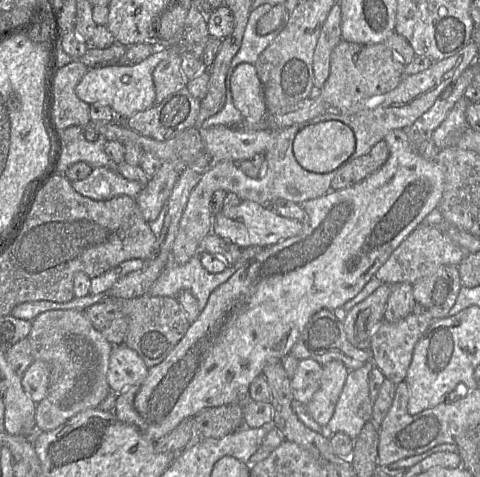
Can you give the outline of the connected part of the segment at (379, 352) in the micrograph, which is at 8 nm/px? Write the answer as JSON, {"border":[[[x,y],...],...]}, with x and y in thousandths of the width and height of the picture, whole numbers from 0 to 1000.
{"border":[[[854,656],[829,675],[810,677],[798,671],[783,686],[771,706],[775,757],[779,767],[788,769],[796,778],[804,795],[825,807],[844,799],[858,757],[863,727],[900,675],[902,669],[896,662]]]}

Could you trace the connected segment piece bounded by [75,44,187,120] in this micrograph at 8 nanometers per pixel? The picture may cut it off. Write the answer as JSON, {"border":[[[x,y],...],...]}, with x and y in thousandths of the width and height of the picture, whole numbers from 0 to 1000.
{"border":[[[379,94],[346,101],[313,115],[306,124],[277,136],[233,136],[185,143],[156,182],[160,203],[181,218],[210,216],[229,222],[242,245],[265,252],[288,235],[302,233],[321,222],[323,182],[319,149],[325,138],[354,115],[390,107]]]}

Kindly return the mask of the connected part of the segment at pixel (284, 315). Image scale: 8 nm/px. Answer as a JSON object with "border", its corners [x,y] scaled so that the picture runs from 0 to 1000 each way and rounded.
{"border":[[[817,270],[798,289],[810,310],[810,329],[802,344],[756,379],[710,398],[688,398],[681,407],[646,417],[627,428],[638,447],[631,480],[619,495],[598,499],[577,512],[550,520],[546,528],[502,556],[490,572],[467,593],[456,597],[435,621],[427,646],[410,669],[396,679],[390,696],[329,765],[313,771],[304,792],[292,803],[263,813],[244,826],[235,866],[260,887],[283,893],[302,914],[327,927],[333,918],[365,899],[379,881],[406,874],[419,862],[440,853],[454,853],[483,845],[510,845],[519,839],[517,822],[525,799],[546,786],[550,767],[567,755],[588,755],[604,740],[606,730],[629,700],[644,669],[671,648],[698,650],[738,625],[756,602],[779,581],[788,564],[806,547],[819,526],[879,468],[883,457],[913,434],[927,384],[925,350],[913,338],[890,335],[863,314],[852,300],[842,270]]]}

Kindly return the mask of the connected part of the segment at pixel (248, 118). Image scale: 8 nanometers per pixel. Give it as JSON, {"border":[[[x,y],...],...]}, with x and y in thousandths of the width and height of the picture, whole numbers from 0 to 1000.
{"border":[[[498,134],[481,164],[485,218],[513,258],[538,258],[556,239],[546,176],[531,138]]]}

